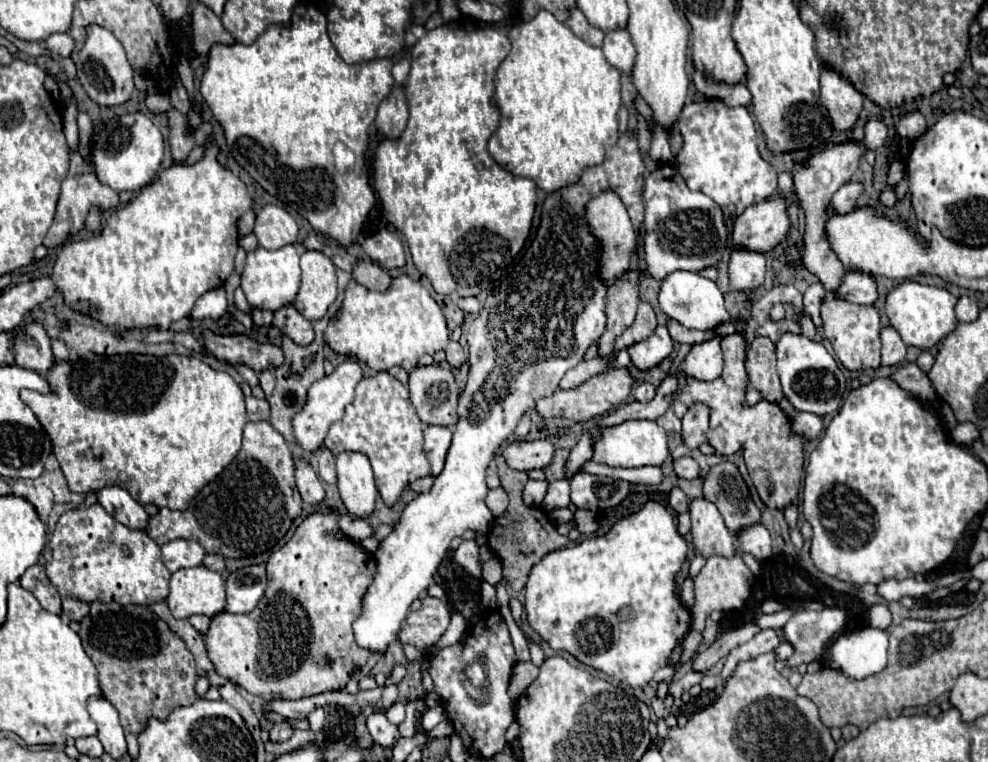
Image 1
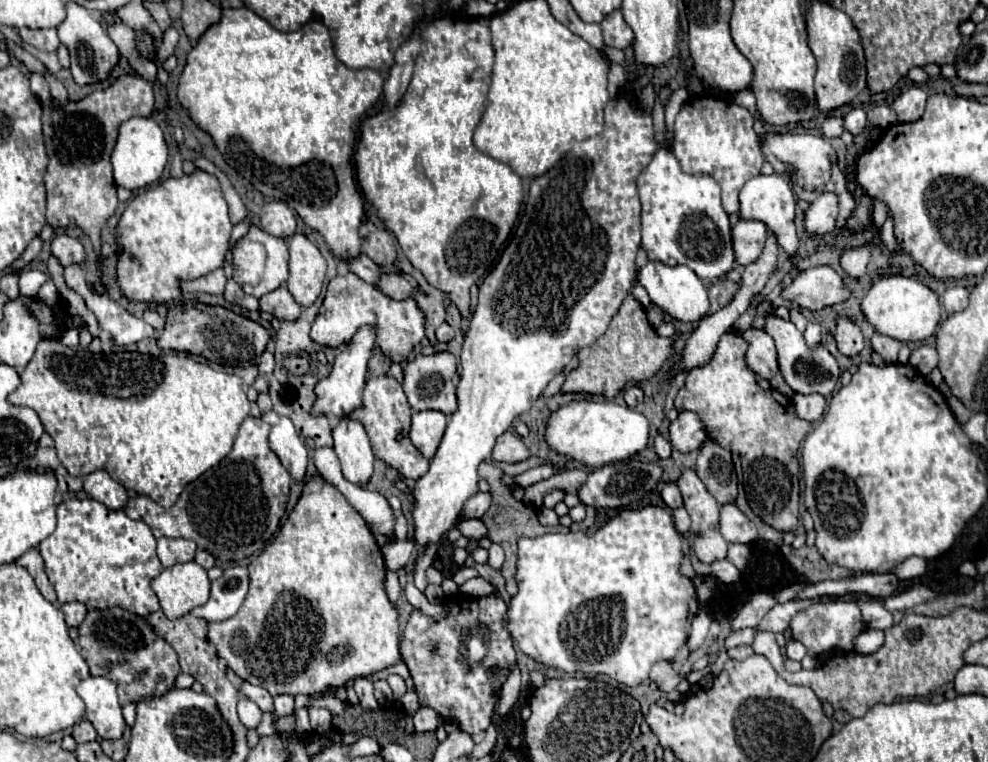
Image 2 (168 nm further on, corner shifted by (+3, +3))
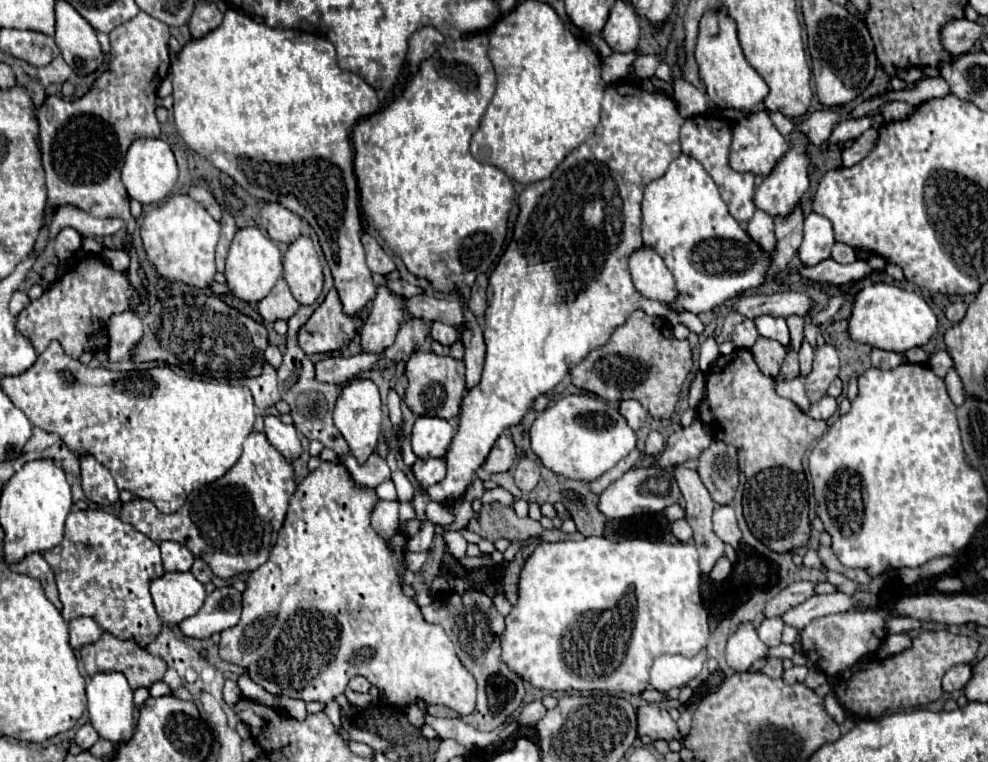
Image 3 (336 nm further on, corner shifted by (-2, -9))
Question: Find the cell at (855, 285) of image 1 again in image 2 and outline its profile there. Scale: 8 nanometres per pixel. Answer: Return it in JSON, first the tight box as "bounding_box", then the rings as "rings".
{"bounding_box":[780,267,848,311],"rings":[[[814,267],[800,271],[788,287],[780,293],[786,301],[798,303],[802,309],[820,311],[826,305],[848,299],[848,291],[842,285],[842,275],[830,267]]]}

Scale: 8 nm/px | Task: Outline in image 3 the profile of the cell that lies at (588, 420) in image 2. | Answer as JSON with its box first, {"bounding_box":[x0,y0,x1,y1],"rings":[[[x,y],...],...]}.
{"bounding_box":[529,395,637,483],"rings":[[[567,395],[559,399],[535,419],[529,433],[531,433],[531,449],[547,469],[563,477],[585,481],[585,483],[601,477],[605,471],[615,467],[623,457],[627,457],[637,447],[637,435],[627,425],[625,417],[597,395]]]}

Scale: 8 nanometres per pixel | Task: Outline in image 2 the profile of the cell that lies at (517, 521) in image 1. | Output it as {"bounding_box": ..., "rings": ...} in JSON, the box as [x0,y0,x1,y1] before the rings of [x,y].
{"bounding_box":[480,463,570,597],"rings":[[[482,463],[480,465],[480,479],[486,479],[490,483],[490,495],[492,495],[492,505],[490,509],[484,513],[482,521],[484,525],[488,527],[488,537],[490,541],[494,543],[500,543],[508,555],[508,573],[502,573],[504,579],[506,579],[506,591],[508,595],[512,597],[518,589],[516,589],[516,581],[512,579],[514,577],[514,561],[516,561],[516,541],[520,537],[534,537],[534,535],[546,535],[546,533],[568,533],[570,529],[568,527],[562,527],[562,525],[556,525],[556,527],[544,527],[540,525],[538,517],[536,517],[536,511],[520,501],[516,501],[512,497],[512,489],[508,485],[502,485],[500,483],[500,477],[502,477],[502,471],[498,467],[488,467],[488,463]]]}

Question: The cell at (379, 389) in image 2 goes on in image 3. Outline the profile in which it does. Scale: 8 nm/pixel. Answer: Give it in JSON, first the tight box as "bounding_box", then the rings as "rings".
{"bounding_box":[413,459,445,489],"rings":[[[421,459],[413,465],[415,481],[421,489],[427,489],[445,477],[445,461],[443,459]]]}

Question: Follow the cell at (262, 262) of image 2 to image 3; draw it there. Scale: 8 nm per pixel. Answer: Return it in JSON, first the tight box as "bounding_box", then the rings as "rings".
{"bounding_box":[225,227,283,305],"rings":[[[257,227],[239,229],[227,255],[225,275],[233,295],[251,305],[259,303],[263,297],[267,297],[267,293],[275,287],[275,281],[279,281],[279,277],[283,275],[283,255],[277,245],[269,237],[265,237]]]}

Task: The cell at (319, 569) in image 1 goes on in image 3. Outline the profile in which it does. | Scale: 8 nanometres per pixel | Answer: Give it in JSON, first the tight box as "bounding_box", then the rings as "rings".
{"bounding_box":[219,461,475,715],"rings":[[[323,461],[319,469],[311,471],[303,481],[301,485],[297,487],[295,495],[291,497],[289,501],[289,511],[287,511],[287,517],[285,517],[285,523],[279,531],[279,537],[277,537],[277,543],[269,555],[269,561],[265,565],[261,565],[257,571],[249,573],[247,577],[247,589],[243,593],[243,615],[241,615],[241,621],[231,627],[231,629],[225,629],[221,633],[221,641],[219,641],[219,657],[227,663],[233,663],[233,665],[239,665],[247,671],[247,675],[257,683],[257,685],[263,685],[263,689],[267,689],[271,695],[287,695],[291,699],[301,699],[305,703],[309,701],[321,701],[321,703],[329,703],[331,699],[335,699],[337,695],[345,693],[347,689],[347,681],[351,677],[365,677],[371,685],[375,685],[383,695],[383,701],[385,703],[391,703],[391,705],[401,705],[401,707],[407,707],[411,703],[419,699],[423,699],[425,703],[439,703],[439,705],[445,705],[445,707],[451,707],[455,709],[459,715],[469,715],[473,713],[475,709],[475,679],[473,675],[461,665],[461,661],[457,659],[455,655],[455,647],[451,643],[451,639],[447,637],[447,633],[443,631],[443,627],[439,625],[429,625],[423,621],[423,617],[419,615],[419,607],[403,595],[401,591],[401,583],[399,583],[399,567],[403,565],[399,561],[399,551],[397,549],[391,549],[375,531],[373,527],[369,525],[369,515],[373,511],[373,505],[377,503],[377,493],[375,489],[357,489],[353,479],[349,477],[345,465],[337,465],[337,463],[327,463]]]}

